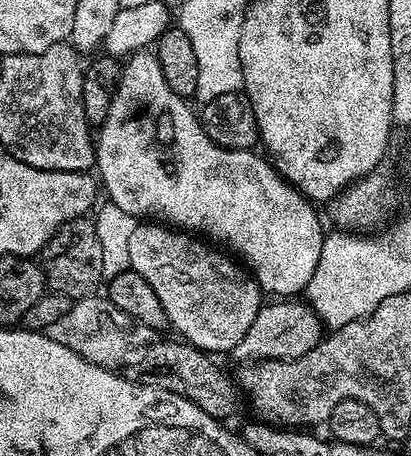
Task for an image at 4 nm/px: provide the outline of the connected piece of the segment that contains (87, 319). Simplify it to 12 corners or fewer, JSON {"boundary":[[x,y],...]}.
{"boundary":[[101,294],[74,300],[47,334],[120,369],[155,336]]}

